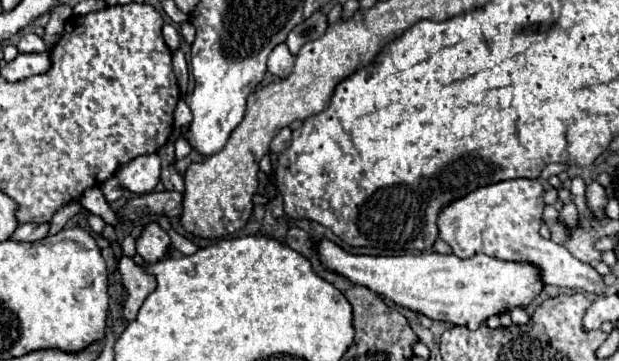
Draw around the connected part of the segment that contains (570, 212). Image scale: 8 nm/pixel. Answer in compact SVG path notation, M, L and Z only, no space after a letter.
M571 196L570 203L565 204L559 213L560 218L568 226L573 226L578 220L578 210L574 203L574 198Z

